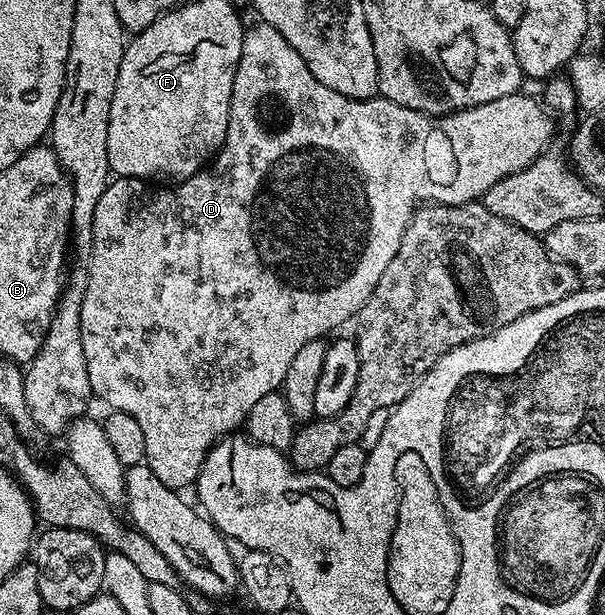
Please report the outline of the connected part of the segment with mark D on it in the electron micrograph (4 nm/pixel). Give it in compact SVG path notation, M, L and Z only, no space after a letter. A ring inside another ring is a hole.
M263 23L249 24L244 31L244 42L242 43L242 59L238 63L238 71L234 75L234 91L230 99L230 123L226 131L226 139L223 145L220 146L220 152L212 158L210 164L197 171L193 177L187 177L184 181L177 181L169 184L169 189L151 189L147 180L139 177L116 177L109 180L106 191L102 191L102 199L98 199L98 207L94 207L94 223L92 224L92 257L88 260L88 282L86 283L86 295L82 299L82 315L80 322L82 323L82 351L86 355L86 375L90 375L90 387L93 394L97 398L101 397L109 406L109 410L117 413L125 413L126 415L134 415L134 419L138 419L138 423L142 427L142 435L146 438L146 463L138 465L127 466L126 476L128 478L128 492L126 494L126 510L127 516L130 518L131 524L142 535L146 535L146 539L150 539L150 543L154 543L154 547L158 547L158 551L162 551L162 555L166 555L166 559L170 559L170 563L174 567L174 571L179 575L181 582L189 590L201 593L203 597L215 599L215 597L228 597L232 592L238 589L238 572L237 572L237 558L232 558L232 553L228 550L229 542L226 540L223 533L208 520L203 512L191 509L178 494L172 489L184 489L195 482L196 477L200 474L202 463L206 459L206 455L215 447L216 442L221 441L222 438L235 434L237 430L243 426L244 421L250 415L250 410L254 408L254 403L258 403L258 399L262 399L262 395L267 393L275 393L281 388L286 379L286 370L290 368L290 362L294 359L294 354L306 343L311 341L319 341L327 338L327 333L335 334L336 328L339 325L344 325L353 320L356 314L366 303L366 299L370 299L370 295L374 291L374 287L378 287L378 279L382 279L382 271L386 271L386 267L390 267L390 259L394 259L394 255L398 251L398 243L402 243L402 235L406 231L406 227L410 223L413 213L416 212L421 203L435 203L437 205L470 205L479 202L486 191L490 191L490 187L494 187L494 183L498 183L498 179L502 179L506 175L516 173L520 169L524 169L528 164L539 157L541 153L549 148L548 140L552 137L552 120L553 114L539 100L536 101L532 97L527 97L524 91L515 93L514 95L506 95L502 99L494 99L490 103L482 103L475 105L469 109L459 109L456 113L445 113L442 117L431 117L429 113L422 111L414 111L410 107L402 107L398 103L394 103L390 99L381 97L368 97L365 101L358 99L350 99L346 95L338 95L338 91L330 91L330 87L326 87L326 83L318 83L318 79L314 79L314 75L310 71L310 67L306 67L306 63L302 59L302 55L298 55L298 51L294 51L294 47L290 47L290 43L286 43L286 39L282 39L282 35L278 35L278 31L274 31L274 27Z

